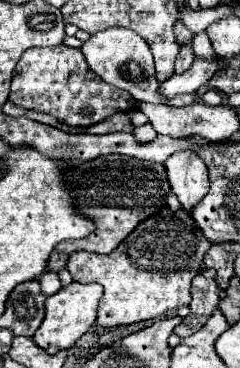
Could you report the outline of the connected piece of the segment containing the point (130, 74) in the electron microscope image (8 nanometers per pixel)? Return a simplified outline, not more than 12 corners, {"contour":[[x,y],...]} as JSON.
{"contour":[[130,29],[82,45],[88,67],[136,101],[181,107],[194,94],[158,95],[152,51]]}

